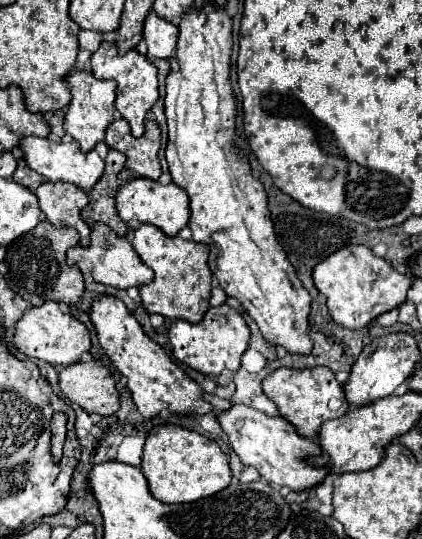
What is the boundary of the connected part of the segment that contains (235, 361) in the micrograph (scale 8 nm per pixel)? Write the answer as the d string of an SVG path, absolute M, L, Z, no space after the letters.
M221 304L217 308L209 308L199 324L189 324L185 320L171 322L169 342L171 342L171 354L177 362L201 374L219 376L223 370L231 372L239 370L241 356L249 348L249 326L235 308Z

